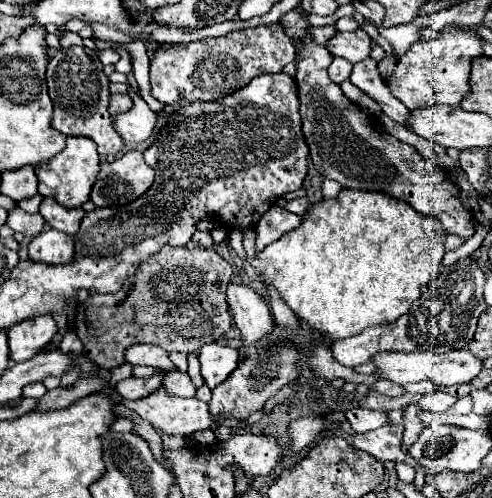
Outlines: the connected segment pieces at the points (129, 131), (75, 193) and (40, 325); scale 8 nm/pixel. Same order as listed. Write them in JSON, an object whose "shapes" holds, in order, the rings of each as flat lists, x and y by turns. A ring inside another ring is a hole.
{"shapes":[[[114,71,108,76,110,82,122,82,129,86,128,91,133,100,133,108,129,112,117,114,113,118,113,128,115,132,125,140,125,142,143,142,151,136,153,126,157,122,153,110,145,104,141,96,135,94,135,90,128,83,126,74]],[[67,138,67,146,63,152,59,152,53,160,49,160,45,166,35,168,37,180,39,180,39,194,55,198,65,208,79,208,89,200,93,182,99,174,99,154,97,146,93,146,93,140,89,138]],[[43,314,37,318,29,318,29,322,19,322,7,330,9,336,9,354,13,362,25,362,33,358,57,332,57,324,53,316]]]}

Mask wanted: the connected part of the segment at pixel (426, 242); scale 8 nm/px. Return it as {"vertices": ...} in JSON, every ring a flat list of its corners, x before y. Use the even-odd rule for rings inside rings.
{"vertices":[[343,188,337,198,311,204,301,224,257,258,247,258,238,230,227,233,227,242,279,290,301,320,339,340,407,314,421,288,439,274,445,234,437,218,413,210,407,202,381,192]]}

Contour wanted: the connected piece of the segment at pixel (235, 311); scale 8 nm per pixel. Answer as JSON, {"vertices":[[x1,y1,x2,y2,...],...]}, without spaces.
{"vertices":[[231,282,227,286,227,304,245,342,257,342,271,332,273,318,265,298,257,290]]}

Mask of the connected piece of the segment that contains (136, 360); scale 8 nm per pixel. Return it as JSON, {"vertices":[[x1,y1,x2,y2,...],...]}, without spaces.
{"vertices":[[133,344,125,350,125,360,131,366,153,366,165,372,175,372,177,366,169,360,169,354,161,346,153,344]]}

